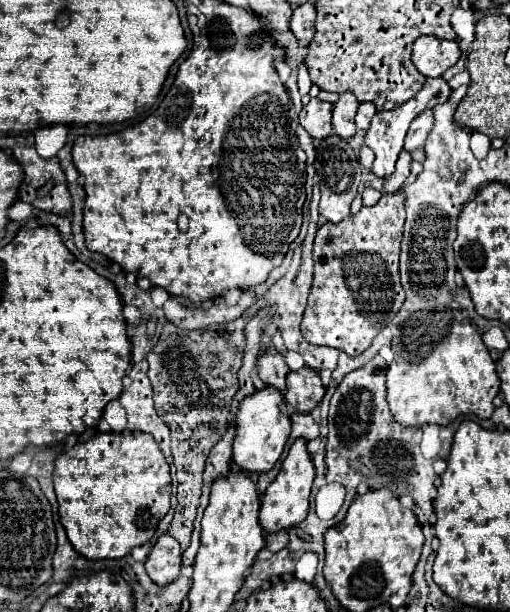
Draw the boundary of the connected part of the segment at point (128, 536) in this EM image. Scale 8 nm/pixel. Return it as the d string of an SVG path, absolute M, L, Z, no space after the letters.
M124 432L124 434L94 434L88 442L76 444L62 452L56 460L54 488L60 504L60 522L66 534L84 558L104 560L122 558L132 552L132 548L142 546L152 540L158 522L166 516L170 508L170 468L154 438L144 432Z

